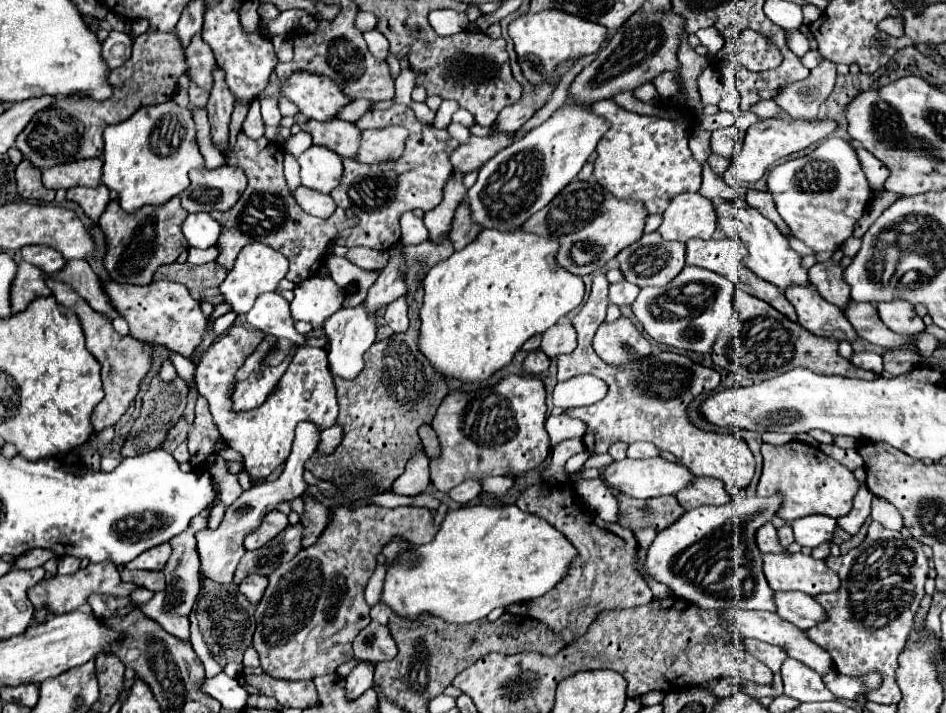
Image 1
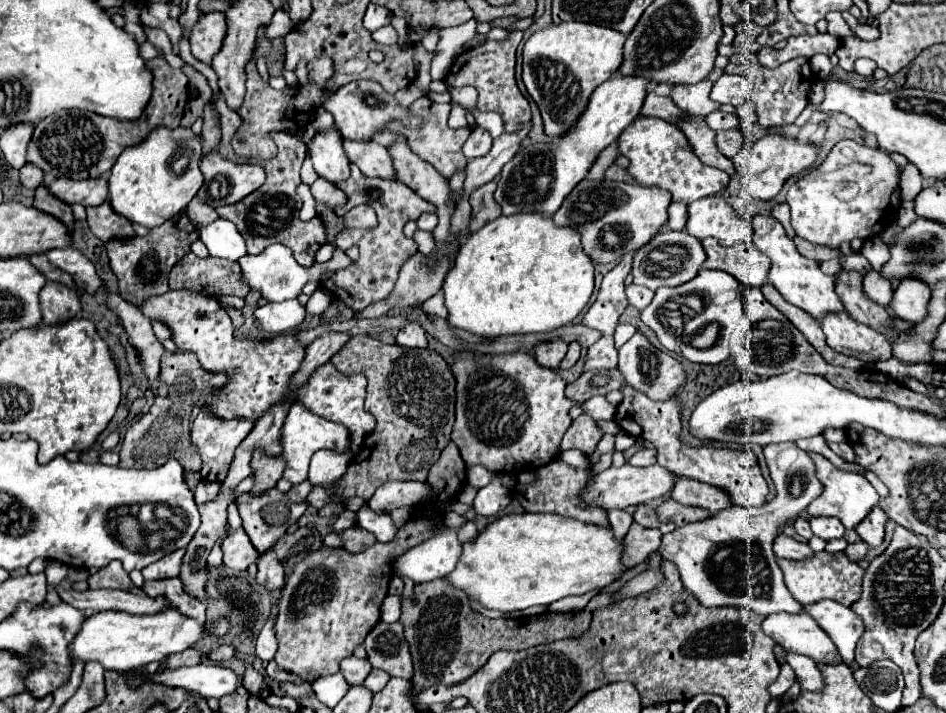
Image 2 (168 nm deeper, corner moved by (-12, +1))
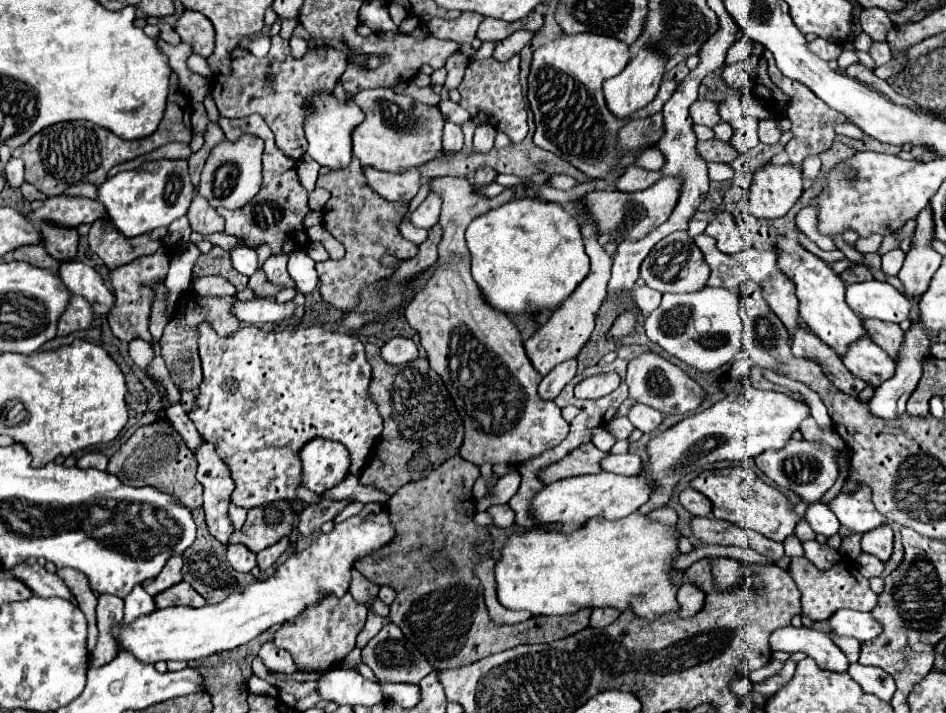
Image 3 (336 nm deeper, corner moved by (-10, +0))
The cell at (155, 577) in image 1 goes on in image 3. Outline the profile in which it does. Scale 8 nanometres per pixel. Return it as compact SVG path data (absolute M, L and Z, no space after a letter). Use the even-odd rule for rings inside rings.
M181 581L175 587L169 587L167 591L155 595L155 605L159 609L171 607L171 605L189 605L189 607L203 607L205 599L193 589L189 587L189 583Z

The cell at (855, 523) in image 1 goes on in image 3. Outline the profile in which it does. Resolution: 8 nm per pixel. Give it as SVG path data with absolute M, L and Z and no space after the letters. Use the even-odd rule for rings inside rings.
M891 525L875 527L875 531L863 533L861 549L865 553L873 553L881 561L887 561L891 557L891 551L893 551L893 531L891 531Z

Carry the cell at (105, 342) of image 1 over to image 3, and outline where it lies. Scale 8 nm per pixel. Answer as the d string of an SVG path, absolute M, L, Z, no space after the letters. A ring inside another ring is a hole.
M25 245L25 247L19 247L13 251L13 257L17 261L27 261L35 267L41 267L41 269L49 269L49 271L59 271L59 261L57 259L51 259L51 255L47 255L45 247L43 245Z

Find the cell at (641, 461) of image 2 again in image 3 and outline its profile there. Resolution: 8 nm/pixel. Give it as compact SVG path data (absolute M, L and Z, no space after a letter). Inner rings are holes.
M625 453L625 455L607 455L601 463L603 471L619 473L619 475L639 475L643 469L643 461L639 455Z

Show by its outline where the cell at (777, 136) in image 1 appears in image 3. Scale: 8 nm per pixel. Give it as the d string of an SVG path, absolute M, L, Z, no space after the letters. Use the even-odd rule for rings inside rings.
M763 163L755 169L749 187L749 213L763 219L783 217L803 191L801 167L793 163Z

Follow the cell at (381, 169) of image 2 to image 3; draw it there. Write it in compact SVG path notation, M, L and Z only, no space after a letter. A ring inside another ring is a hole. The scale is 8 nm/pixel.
M361 167L361 169L363 175L367 177L369 187L375 189L387 201L411 201L421 187L421 175L417 169L399 173L371 171L371 167Z

